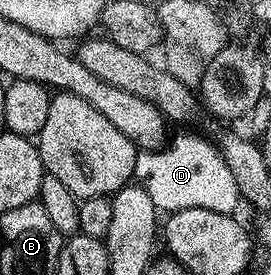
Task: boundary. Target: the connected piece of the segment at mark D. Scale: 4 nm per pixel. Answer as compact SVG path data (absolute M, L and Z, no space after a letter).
M181 136L160 150L140 151L136 158L134 179L158 211L167 214L191 208L227 214L235 211L233 209L241 202L235 178L216 145L197 136Z

